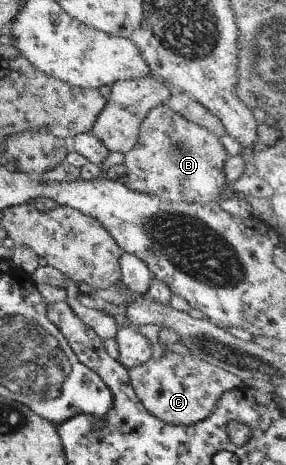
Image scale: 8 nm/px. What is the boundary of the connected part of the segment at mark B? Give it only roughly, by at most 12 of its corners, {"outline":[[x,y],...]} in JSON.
{"outline":[[165,103],[141,120],[123,183],[217,206],[228,154]]}

